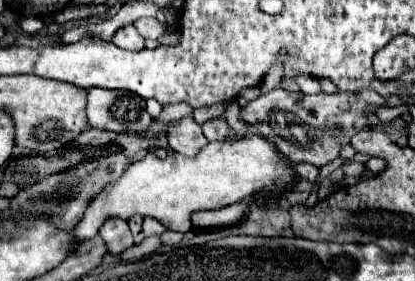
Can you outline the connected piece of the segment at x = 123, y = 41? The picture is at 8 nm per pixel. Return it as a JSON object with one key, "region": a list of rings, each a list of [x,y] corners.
{"region":[[[124,26],[120,28],[112,42],[118,46],[118,48],[124,48],[124,50],[144,50],[144,38],[136,32],[134,26]]]}

